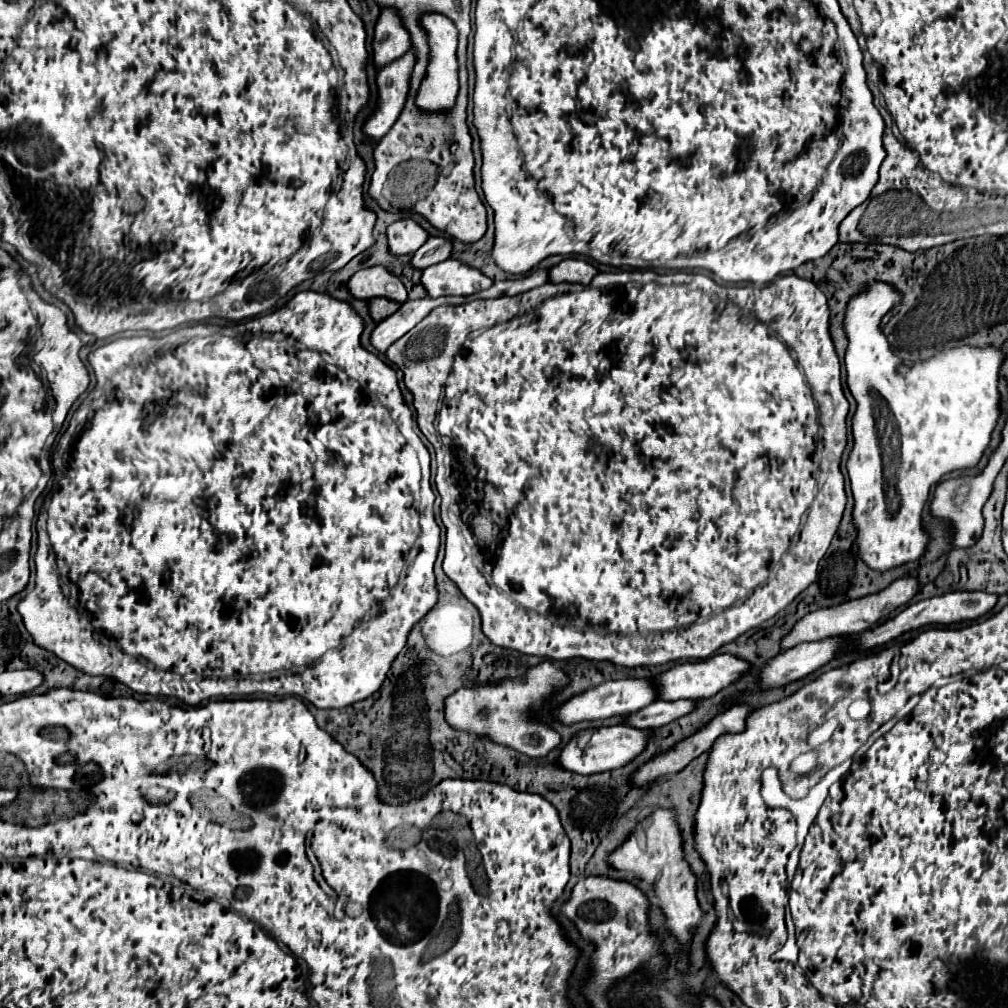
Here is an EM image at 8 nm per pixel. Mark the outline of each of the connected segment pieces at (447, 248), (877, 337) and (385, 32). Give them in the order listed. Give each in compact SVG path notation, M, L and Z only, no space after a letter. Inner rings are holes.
M429 237L427 243L413 253L411 265L417 269L427 269L439 261L449 259L449 255L451 255L451 241L449 239Z
M869 281L867 287L853 295L847 303L847 309L845 309L845 319L843 319L843 331L847 335L847 349L845 349L845 367L847 367L847 385L849 385L849 391L851 395L855 397L857 401L857 409L855 409L855 415L853 415L853 421L851 421L851 429L853 429L853 449L849 453L849 459L847 459L847 473L849 473L849 479L851 479L851 491L853 491L853 499L855 499L855 505L853 505L853 525L857 529L857 549L859 549L859 557L863 557L863 563L867 563L867 567L871 567L873 571L887 571L887 569L893 569L893 567L899 567L903 563L909 563L909 561L917 561L929 541L931 541L931 535L929 531L925 529L925 523L923 523L923 507L929 499L929 489L933 485L937 485L947 473L951 471L961 471L961 469L973 469L977 467L979 459L983 457L985 449L989 447L991 443L991 433L1001 417L1001 395L999 395L999 369L1003 365L1003 349L999 347L971 347L971 345L963 345L957 348L945 349L933 356L927 361L916 362L913 367L905 365L903 361L897 361L897 353L891 349L889 341L887 341L887 335L883 335L883 329L881 329L881 319L883 315L887 315L889 311L893 311L899 303L903 303L903 293L899 289L895 289L893 285L889 283L883 283L883 281ZM879 421L883 421L885 425L893 421L893 427L895 427L895 433L899 435L899 447L903 447L903 451L899 451L899 447L887 457L883 453L883 447L881 447L881 429Z
M385 7L375 25L373 37L373 57L375 65L383 67L393 59L401 57L411 47L411 35L403 27L403 19L399 19L399 11L393 7Z

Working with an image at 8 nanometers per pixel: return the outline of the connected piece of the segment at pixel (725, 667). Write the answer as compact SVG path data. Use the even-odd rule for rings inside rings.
M713 655L705 661L697 663L681 663L675 665L673 669L665 671L663 675L655 677L657 687L659 687L659 699L663 701L677 701L677 699L707 699L717 695L721 689L729 687L735 683L741 675L745 675L751 669L751 665L745 659L735 659L735 655Z

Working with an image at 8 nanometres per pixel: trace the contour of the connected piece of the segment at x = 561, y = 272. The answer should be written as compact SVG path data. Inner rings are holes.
M565 259L559 265L549 269L549 281L551 283L567 281L567 283L587 285L595 275L597 275L597 269L583 259Z

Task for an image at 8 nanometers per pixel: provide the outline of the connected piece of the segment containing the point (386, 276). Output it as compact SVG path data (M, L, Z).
M373 265L373 267L357 271L349 279L349 291L353 293L353 297L359 297L359 299L387 297L399 303L407 299L407 291L401 279L389 273L383 265Z

